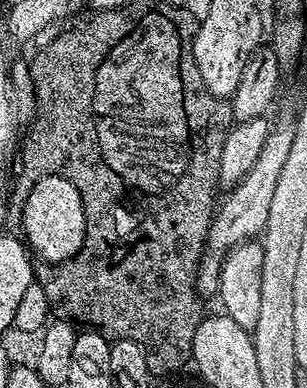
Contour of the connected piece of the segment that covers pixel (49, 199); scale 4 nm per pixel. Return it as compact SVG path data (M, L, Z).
M44 174L34 180L21 213L22 236L28 248L40 260L48 264L59 264L72 258L81 249L87 233L84 204L77 187L63 176Z

